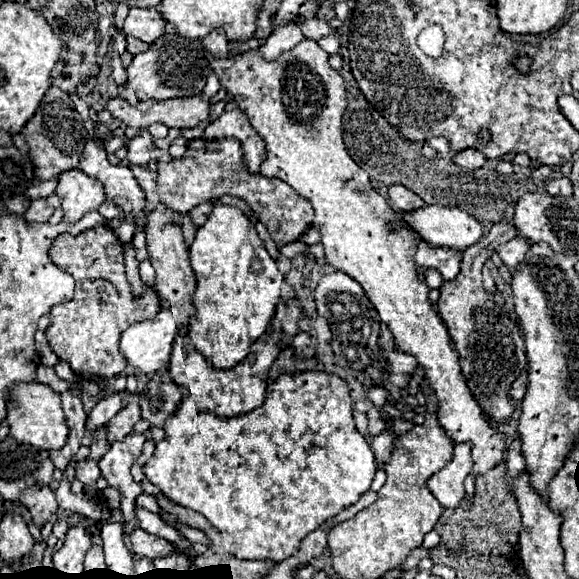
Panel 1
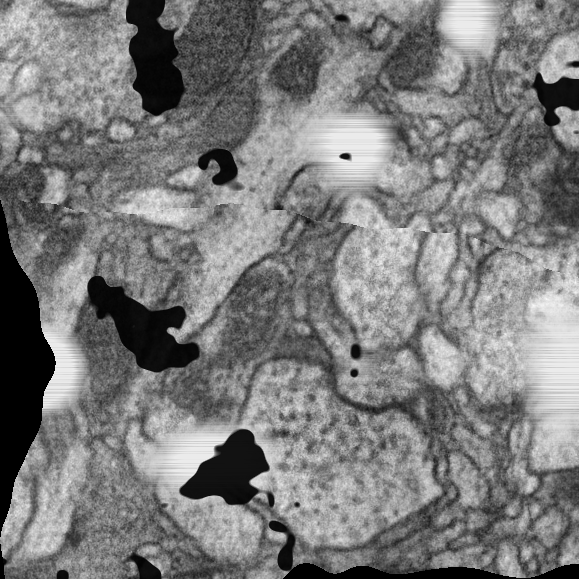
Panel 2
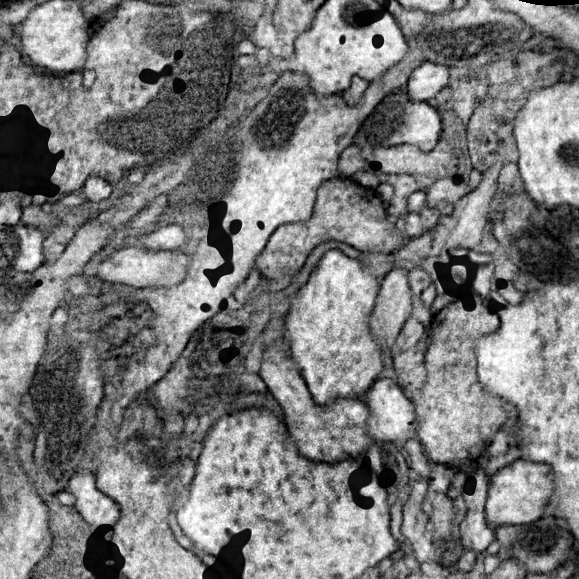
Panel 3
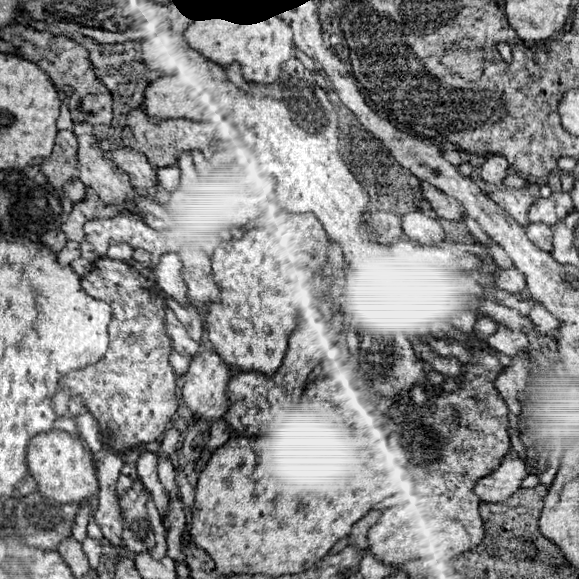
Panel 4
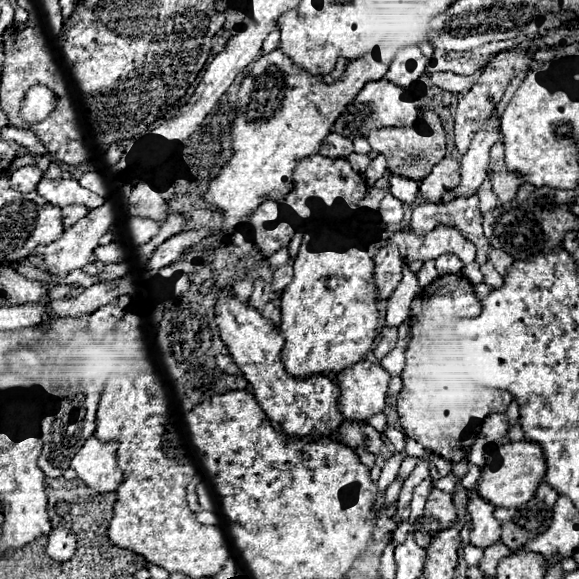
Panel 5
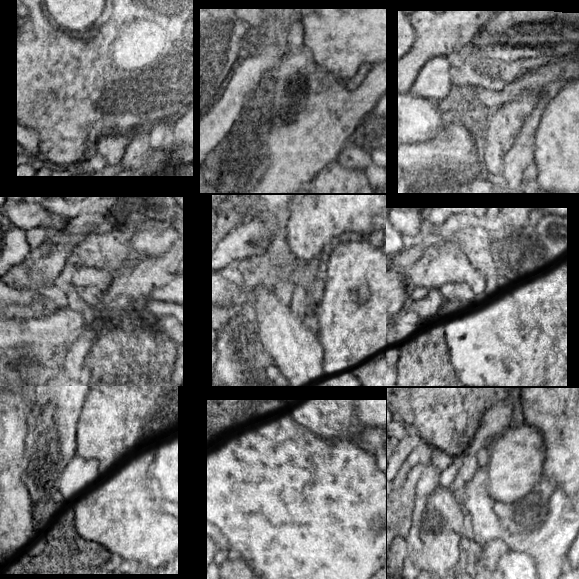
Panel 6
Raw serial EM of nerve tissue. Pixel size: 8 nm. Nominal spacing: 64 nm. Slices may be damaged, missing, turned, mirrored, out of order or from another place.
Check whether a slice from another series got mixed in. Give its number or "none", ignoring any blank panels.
none

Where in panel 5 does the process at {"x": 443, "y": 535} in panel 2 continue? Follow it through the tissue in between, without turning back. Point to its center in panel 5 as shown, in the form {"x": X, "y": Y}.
{"x": 410, "y": 558}

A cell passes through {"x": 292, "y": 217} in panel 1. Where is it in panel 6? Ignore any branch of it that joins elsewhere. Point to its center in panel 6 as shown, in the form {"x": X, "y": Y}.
{"x": 346, "y": 199}

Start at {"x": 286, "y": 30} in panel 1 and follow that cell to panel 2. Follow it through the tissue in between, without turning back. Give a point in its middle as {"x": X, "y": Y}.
{"x": 311, "y": 20}

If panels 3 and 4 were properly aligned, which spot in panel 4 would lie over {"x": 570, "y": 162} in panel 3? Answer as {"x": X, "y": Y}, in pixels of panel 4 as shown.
{"x": 5, "y": 130}

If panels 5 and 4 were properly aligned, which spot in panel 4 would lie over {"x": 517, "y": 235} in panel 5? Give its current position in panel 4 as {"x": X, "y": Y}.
{"x": 41, "y": 212}

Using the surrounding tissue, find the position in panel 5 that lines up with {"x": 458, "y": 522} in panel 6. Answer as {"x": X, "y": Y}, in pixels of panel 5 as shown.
{"x": 457, "y": 527}

